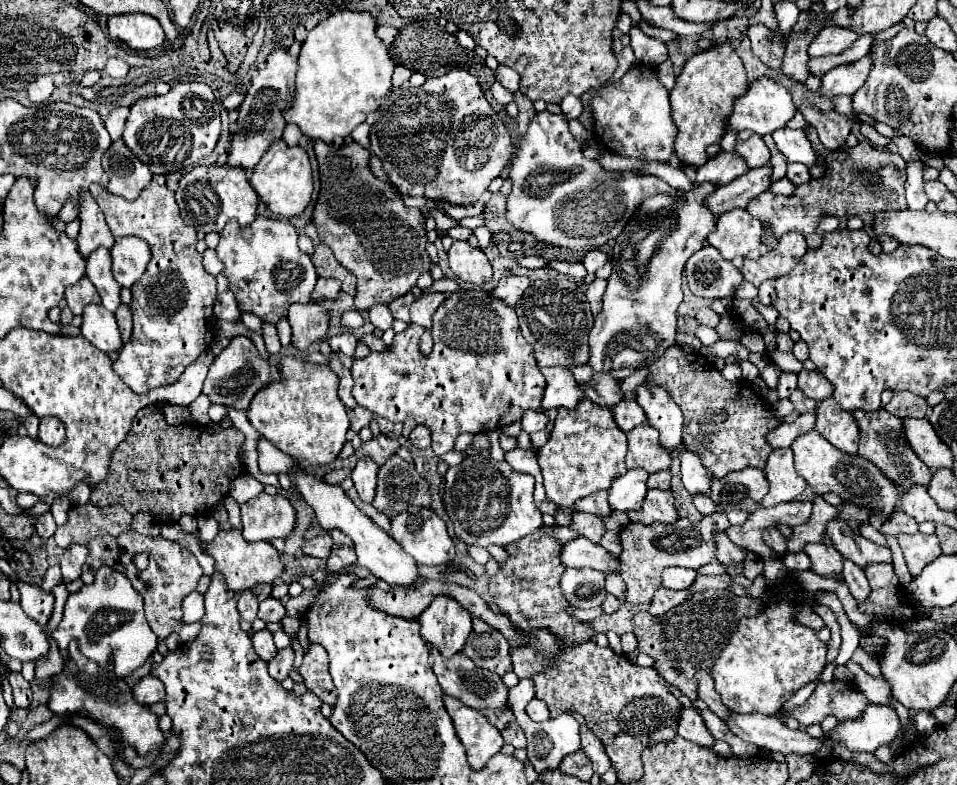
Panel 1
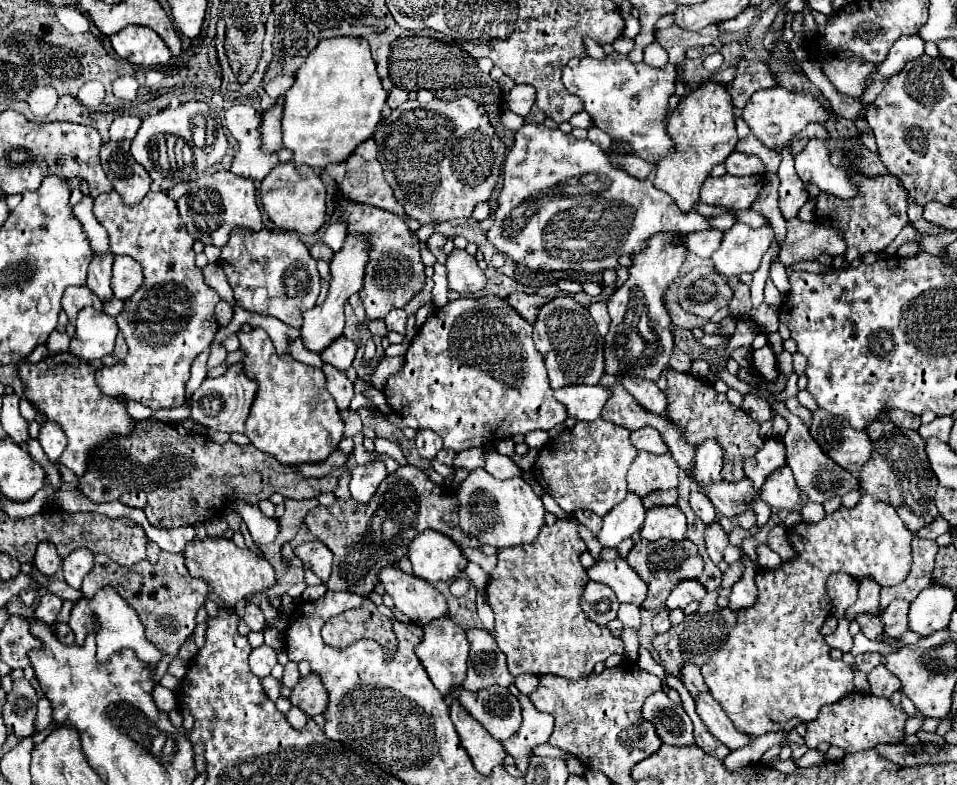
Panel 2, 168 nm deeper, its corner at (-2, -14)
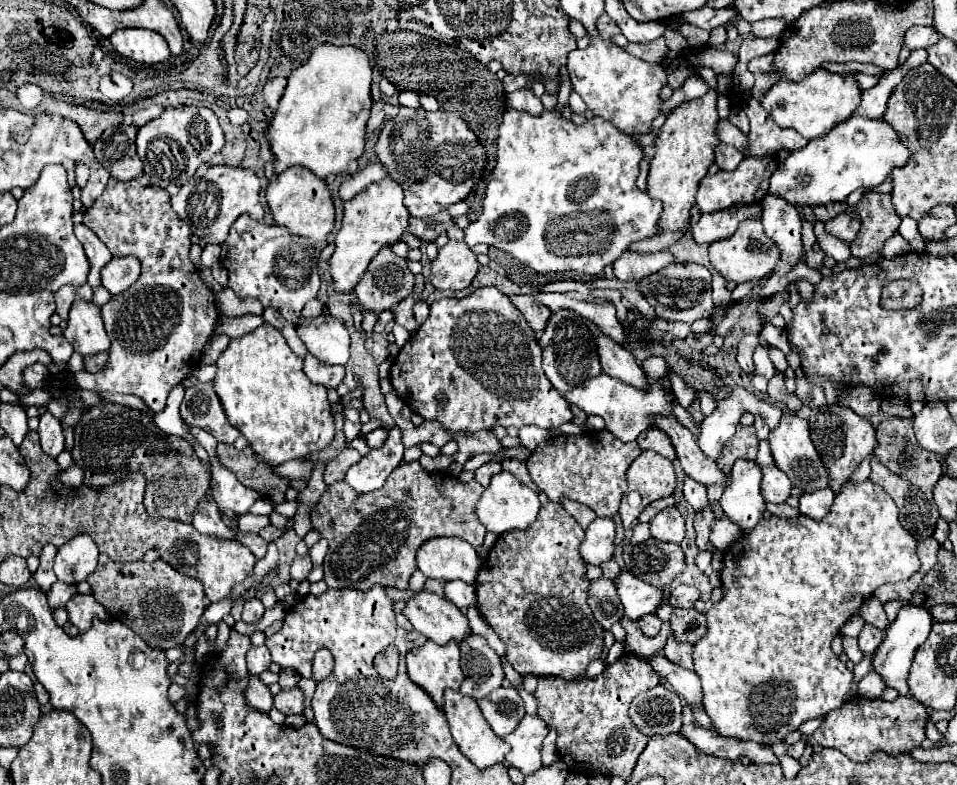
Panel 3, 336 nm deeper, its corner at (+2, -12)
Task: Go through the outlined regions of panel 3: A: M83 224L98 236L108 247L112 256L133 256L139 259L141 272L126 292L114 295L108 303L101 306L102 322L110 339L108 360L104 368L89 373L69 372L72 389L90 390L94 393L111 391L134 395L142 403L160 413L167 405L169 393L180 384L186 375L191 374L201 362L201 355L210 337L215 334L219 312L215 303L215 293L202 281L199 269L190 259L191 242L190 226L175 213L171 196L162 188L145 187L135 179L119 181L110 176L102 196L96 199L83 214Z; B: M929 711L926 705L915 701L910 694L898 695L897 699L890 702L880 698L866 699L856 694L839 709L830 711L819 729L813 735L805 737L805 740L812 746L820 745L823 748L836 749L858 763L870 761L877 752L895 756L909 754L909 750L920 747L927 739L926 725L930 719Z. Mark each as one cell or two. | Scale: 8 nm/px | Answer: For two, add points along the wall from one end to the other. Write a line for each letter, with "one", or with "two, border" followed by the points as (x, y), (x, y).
A: one
B: one

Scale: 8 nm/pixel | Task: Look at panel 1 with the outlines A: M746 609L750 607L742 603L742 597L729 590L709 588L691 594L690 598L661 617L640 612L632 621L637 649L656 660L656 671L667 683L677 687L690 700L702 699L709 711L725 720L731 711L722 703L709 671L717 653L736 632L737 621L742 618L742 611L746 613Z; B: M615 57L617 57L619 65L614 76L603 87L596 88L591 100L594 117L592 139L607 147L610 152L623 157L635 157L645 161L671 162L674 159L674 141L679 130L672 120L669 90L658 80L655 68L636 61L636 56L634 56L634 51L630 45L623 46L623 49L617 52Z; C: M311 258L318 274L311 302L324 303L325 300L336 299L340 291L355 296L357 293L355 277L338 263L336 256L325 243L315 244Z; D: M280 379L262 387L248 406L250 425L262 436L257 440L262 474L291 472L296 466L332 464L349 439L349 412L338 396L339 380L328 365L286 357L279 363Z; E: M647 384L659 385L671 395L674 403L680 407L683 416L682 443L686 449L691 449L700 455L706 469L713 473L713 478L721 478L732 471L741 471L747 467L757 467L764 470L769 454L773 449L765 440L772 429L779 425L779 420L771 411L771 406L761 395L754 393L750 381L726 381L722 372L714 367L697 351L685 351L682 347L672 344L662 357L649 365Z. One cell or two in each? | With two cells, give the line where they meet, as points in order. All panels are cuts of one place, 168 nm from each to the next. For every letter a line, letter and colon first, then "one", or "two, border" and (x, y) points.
A: two, border (708, 672), (699, 669), (695, 673), (696, 695), (698, 697)
B: two, border (637, 62), (621, 77), (608, 83)
C: two, border (318, 278), (320, 276), (332, 277), (339, 284), (341, 290)
D: two, border (262, 437), (264, 436), (281, 451), (293, 456), (300, 464)
E: one

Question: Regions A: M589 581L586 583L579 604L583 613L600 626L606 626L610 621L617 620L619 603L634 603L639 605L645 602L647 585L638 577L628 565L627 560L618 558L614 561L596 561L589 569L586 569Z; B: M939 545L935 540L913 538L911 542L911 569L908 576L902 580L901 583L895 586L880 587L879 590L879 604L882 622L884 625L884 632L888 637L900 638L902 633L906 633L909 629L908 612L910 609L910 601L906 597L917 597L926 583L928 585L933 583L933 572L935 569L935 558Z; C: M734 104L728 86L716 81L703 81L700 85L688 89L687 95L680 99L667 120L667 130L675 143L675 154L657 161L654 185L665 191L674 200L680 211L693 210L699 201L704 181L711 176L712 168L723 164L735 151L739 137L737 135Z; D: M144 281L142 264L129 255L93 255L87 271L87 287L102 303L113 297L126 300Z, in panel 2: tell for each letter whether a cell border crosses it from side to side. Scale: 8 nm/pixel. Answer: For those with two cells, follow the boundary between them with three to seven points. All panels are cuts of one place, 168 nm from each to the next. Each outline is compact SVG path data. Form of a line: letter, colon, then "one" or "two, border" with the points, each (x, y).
A: two, border (589, 580), (592, 579), (605, 584), (619, 602)
B: two, border (904, 598), (896, 598), (881, 614)
C: one
D: two, border (114, 256), (110, 276), (111, 291), (114, 296)

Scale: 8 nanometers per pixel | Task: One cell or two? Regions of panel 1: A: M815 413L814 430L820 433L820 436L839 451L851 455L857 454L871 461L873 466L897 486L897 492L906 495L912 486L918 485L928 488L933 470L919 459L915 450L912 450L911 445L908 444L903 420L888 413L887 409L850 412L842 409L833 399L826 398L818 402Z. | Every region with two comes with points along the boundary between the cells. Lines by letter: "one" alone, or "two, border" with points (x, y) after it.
A: two, border (853, 412), (853, 417), (859, 431), (857, 453)

